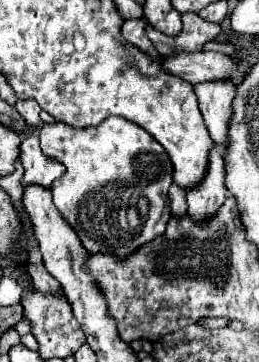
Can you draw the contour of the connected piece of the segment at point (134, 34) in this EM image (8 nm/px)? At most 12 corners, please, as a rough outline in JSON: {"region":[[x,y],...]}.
{"region":[[145,17],[124,20],[124,38],[138,46],[140,50],[160,54],[154,50],[145,29]]}

